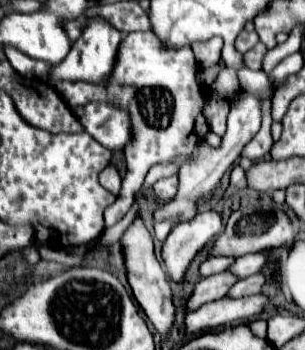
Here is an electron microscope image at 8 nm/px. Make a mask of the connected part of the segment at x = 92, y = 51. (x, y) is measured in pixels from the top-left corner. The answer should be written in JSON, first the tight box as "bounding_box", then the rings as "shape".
{"bounding_box":[51,16,121,82],"shape":[[[93,16],[87,18],[85,28],[79,36],[79,40],[75,40],[71,44],[71,52],[67,54],[67,58],[53,68],[51,74],[55,74],[57,80],[87,80],[87,82],[101,82],[115,64],[115,56],[117,56],[117,48],[121,44],[121,32],[115,30],[105,18],[101,16]]]}

